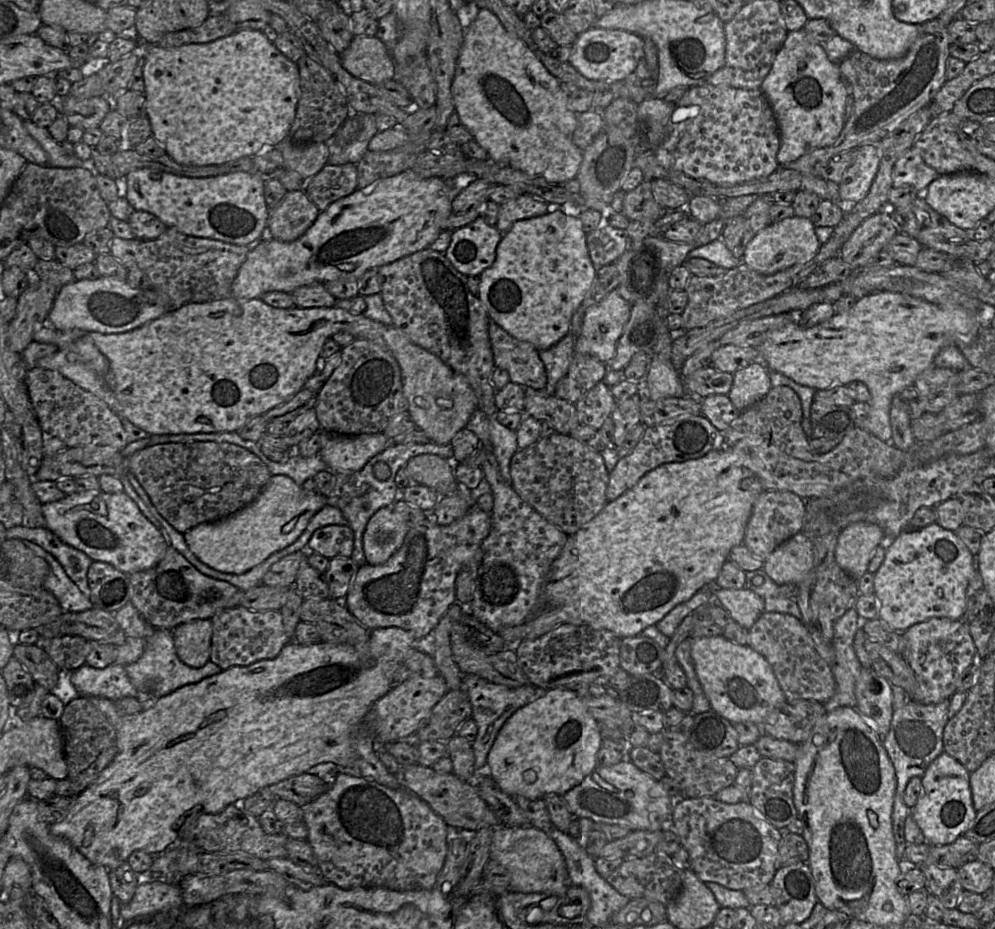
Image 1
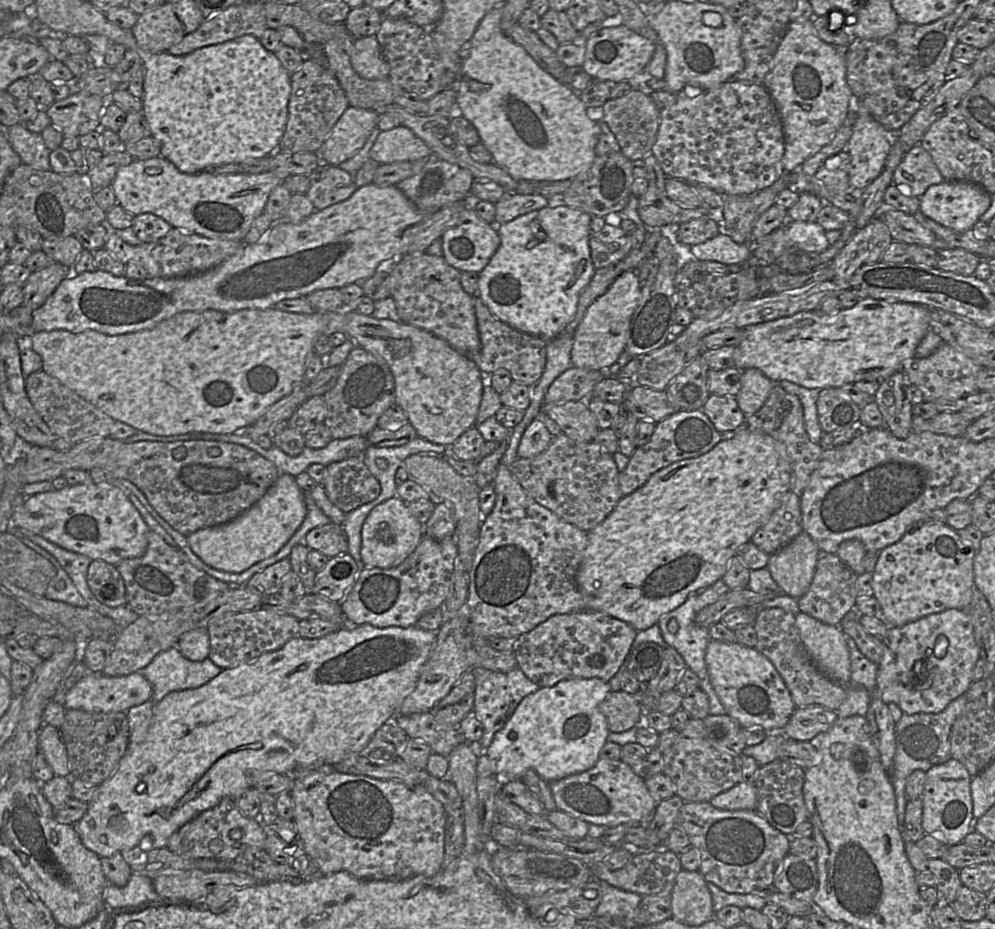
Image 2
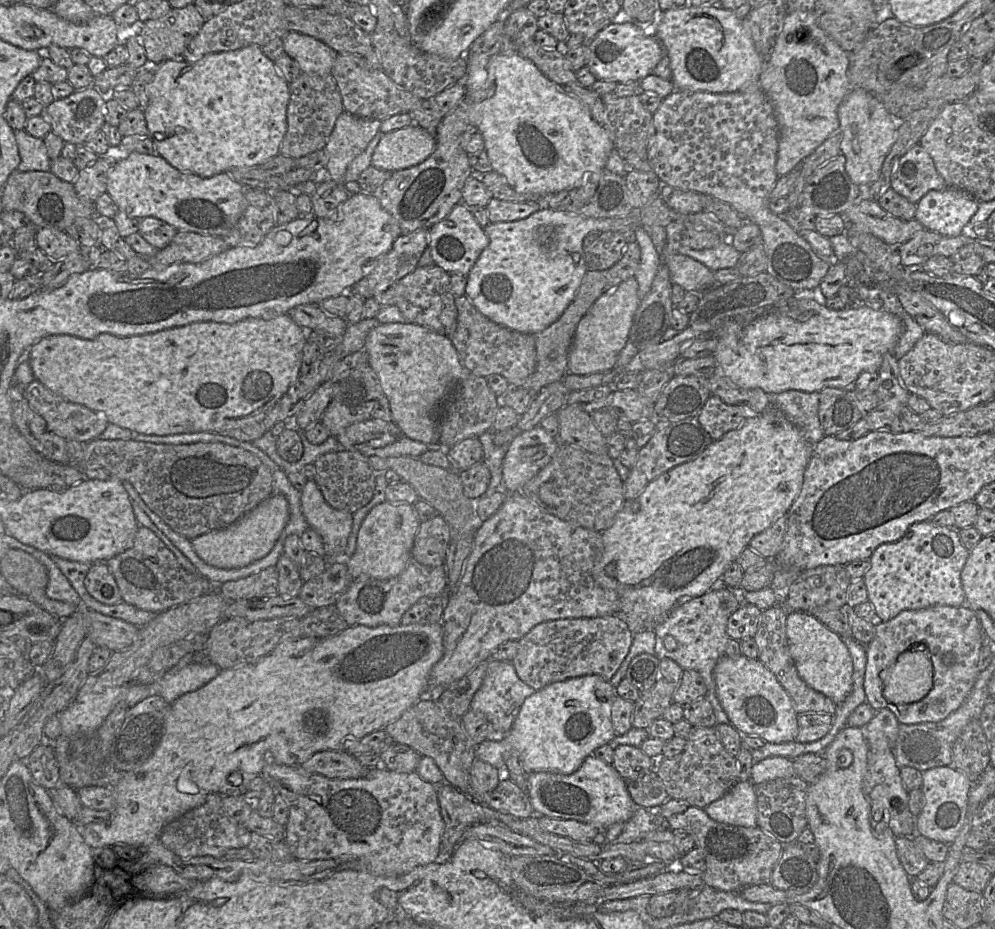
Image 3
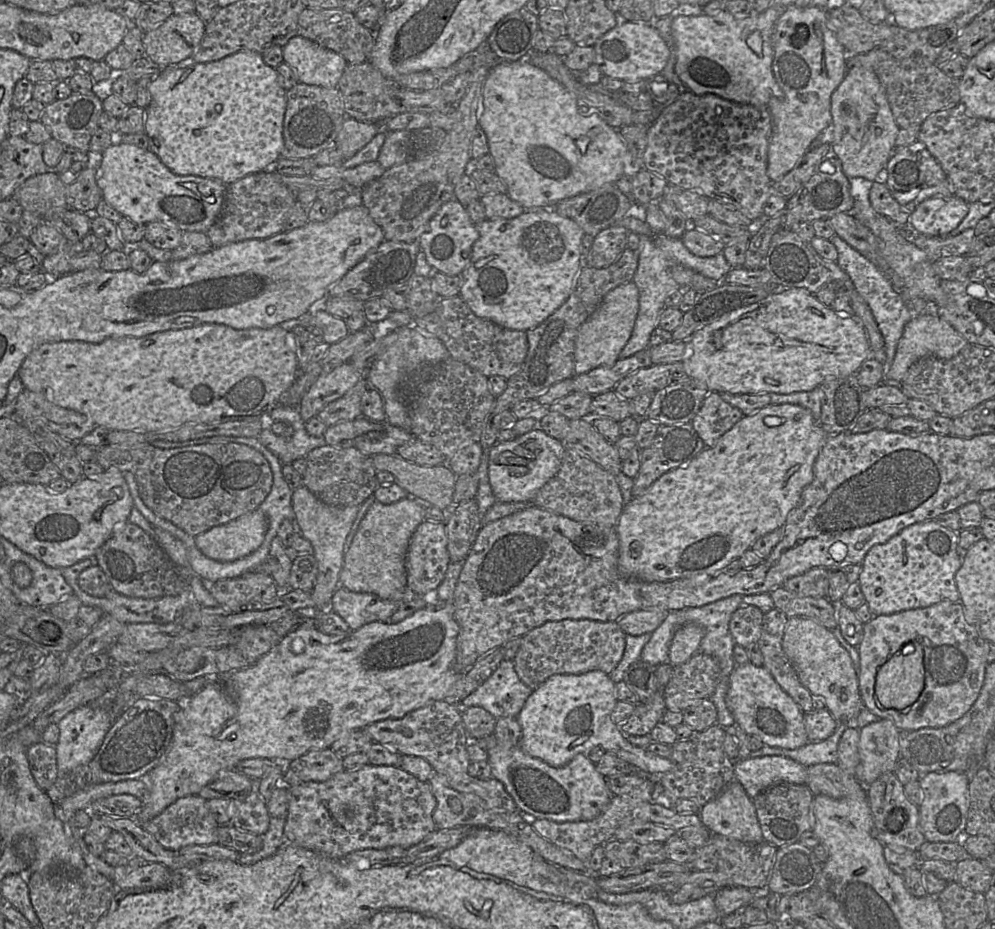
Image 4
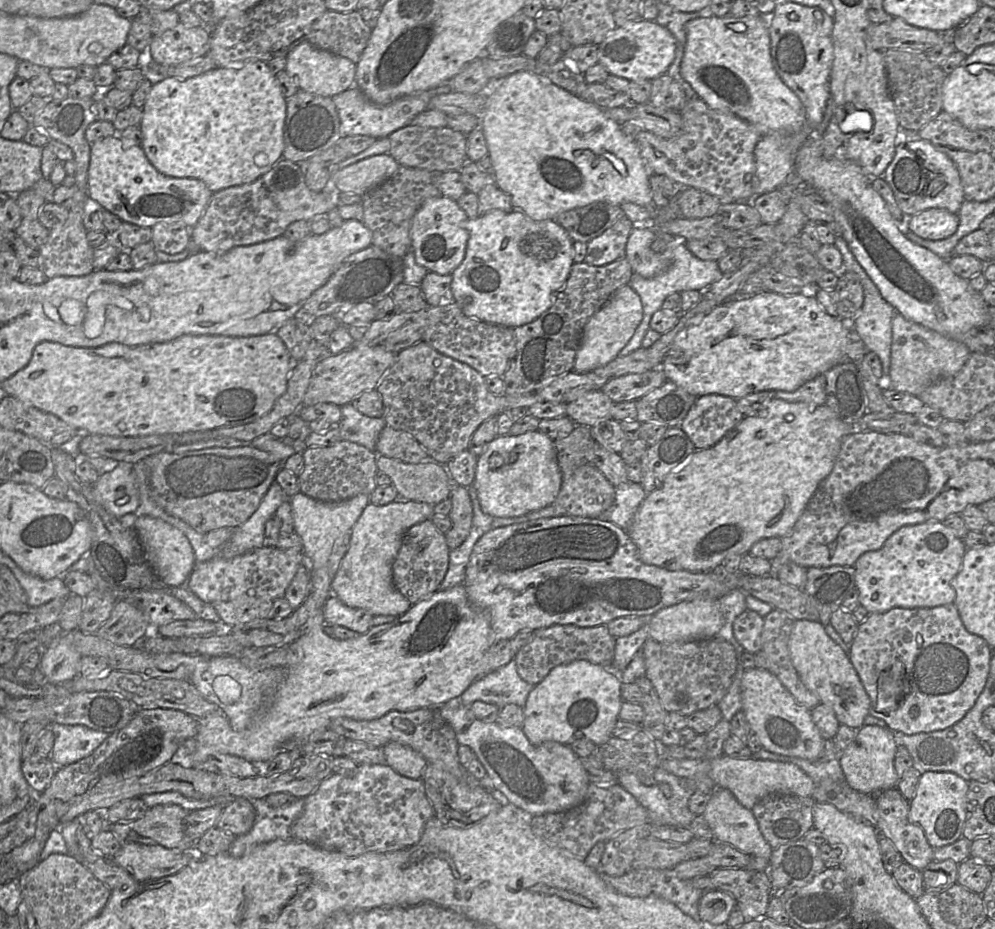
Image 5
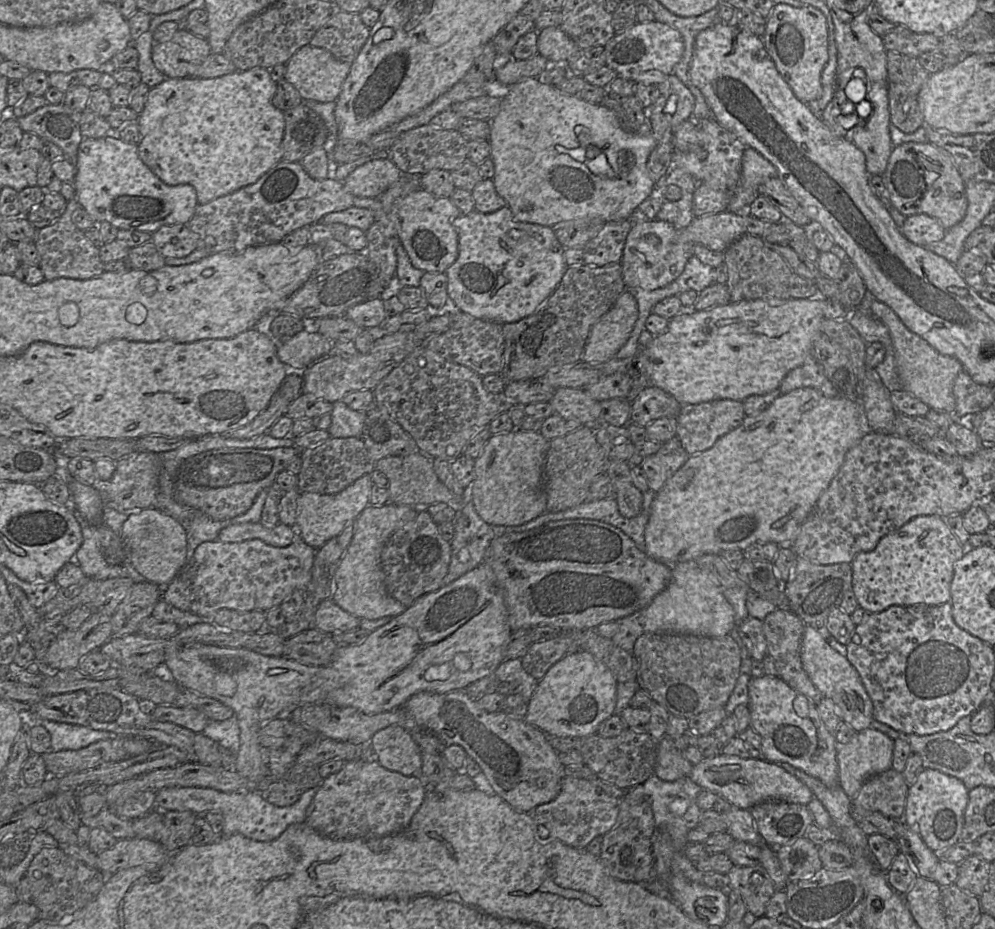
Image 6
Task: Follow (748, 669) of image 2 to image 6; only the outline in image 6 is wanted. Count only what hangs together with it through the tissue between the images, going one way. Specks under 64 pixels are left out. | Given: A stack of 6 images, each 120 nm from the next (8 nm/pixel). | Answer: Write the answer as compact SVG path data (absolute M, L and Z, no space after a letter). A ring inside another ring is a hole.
M766 674L762 677L752 677L750 679L748 683L748 695L751 727L761 737L762 753L766 761L772 763L786 762L819 779L827 787L834 787L839 784L835 735L827 730L818 714L817 705L811 699L796 692L779 676Z

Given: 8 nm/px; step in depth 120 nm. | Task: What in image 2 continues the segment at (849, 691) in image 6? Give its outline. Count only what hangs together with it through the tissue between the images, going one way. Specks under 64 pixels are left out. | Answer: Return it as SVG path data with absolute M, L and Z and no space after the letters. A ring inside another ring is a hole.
M802 612L795 615L801 641L817 669L830 680L847 686L850 656L846 635L839 626L824 624Z

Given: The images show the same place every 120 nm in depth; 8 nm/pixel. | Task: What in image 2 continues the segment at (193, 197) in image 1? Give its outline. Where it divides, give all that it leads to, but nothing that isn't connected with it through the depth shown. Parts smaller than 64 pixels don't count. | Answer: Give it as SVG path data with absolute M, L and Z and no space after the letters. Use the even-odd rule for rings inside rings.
M163 157L134 160L121 167L111 187L117 204L137 216L154 214L173 228L210 239L243 241L254 219L264 212L273 188L281 184L273 172L212 175L199 172L186 174Z

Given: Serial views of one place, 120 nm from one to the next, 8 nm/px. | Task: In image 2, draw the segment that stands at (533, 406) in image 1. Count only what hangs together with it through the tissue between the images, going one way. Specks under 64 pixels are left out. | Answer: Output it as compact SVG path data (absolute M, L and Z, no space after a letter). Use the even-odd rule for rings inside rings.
M587 401L543 403L541 412L553 419L563 434L576 441L593 442L600 430Z

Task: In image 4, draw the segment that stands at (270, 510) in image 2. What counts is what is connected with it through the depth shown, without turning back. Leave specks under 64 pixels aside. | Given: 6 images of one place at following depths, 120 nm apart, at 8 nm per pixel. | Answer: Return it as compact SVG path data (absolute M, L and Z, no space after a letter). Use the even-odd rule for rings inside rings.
M258 507L236 520L212 527L196 536L195 543L209 558L233 561L257 550L267 530L268 520Z

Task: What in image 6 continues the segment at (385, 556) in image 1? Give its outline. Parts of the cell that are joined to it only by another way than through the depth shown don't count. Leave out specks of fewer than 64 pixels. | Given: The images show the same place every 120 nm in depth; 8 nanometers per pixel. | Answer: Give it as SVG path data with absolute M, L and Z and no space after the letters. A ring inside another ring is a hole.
M391 502L382 506L368 505L354 521L354 533L333 578L331 599L343 610L360 619L377 620L396 617L407 607L390 596L384 583L380 556L394 531L417 517L418 508Z

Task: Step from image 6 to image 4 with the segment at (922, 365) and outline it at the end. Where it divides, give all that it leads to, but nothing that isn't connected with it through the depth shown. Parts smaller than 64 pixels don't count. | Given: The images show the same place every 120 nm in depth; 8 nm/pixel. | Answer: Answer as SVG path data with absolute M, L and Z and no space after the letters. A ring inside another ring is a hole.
M937 314L914 315L904 327L884 384L900 385L910 366L923 357L933 356L948 360L955 357L967 345L967 340Z

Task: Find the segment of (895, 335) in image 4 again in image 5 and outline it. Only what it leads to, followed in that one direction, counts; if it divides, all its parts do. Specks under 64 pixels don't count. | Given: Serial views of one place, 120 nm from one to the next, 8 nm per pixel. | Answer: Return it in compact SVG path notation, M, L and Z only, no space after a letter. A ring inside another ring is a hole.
M840 236L835 237L834 245L840 251L843 259L842 270L852 271L857 274L863 288L863 305L858 315L852 321L846 321L863 341L866 349L877 354L881 361L882 373L889 375L891 363L892 319L896 310L881 295L880 291L854 257L846 241Z

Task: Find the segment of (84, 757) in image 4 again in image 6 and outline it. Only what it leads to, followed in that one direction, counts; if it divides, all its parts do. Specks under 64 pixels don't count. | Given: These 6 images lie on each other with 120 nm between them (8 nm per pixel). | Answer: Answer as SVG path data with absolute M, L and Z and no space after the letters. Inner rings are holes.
M42 720L40 723L51 736L50 751L79 750L88 745L115 736L115 733L105 730L95 730L90 727Z

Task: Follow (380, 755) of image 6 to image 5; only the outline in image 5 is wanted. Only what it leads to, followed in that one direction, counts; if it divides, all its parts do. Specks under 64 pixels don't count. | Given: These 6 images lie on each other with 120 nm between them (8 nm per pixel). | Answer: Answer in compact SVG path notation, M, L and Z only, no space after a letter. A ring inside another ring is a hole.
M389 742L382 749L385 764L395 772L407 778L422 779L428 762L418 752L398 742Z

